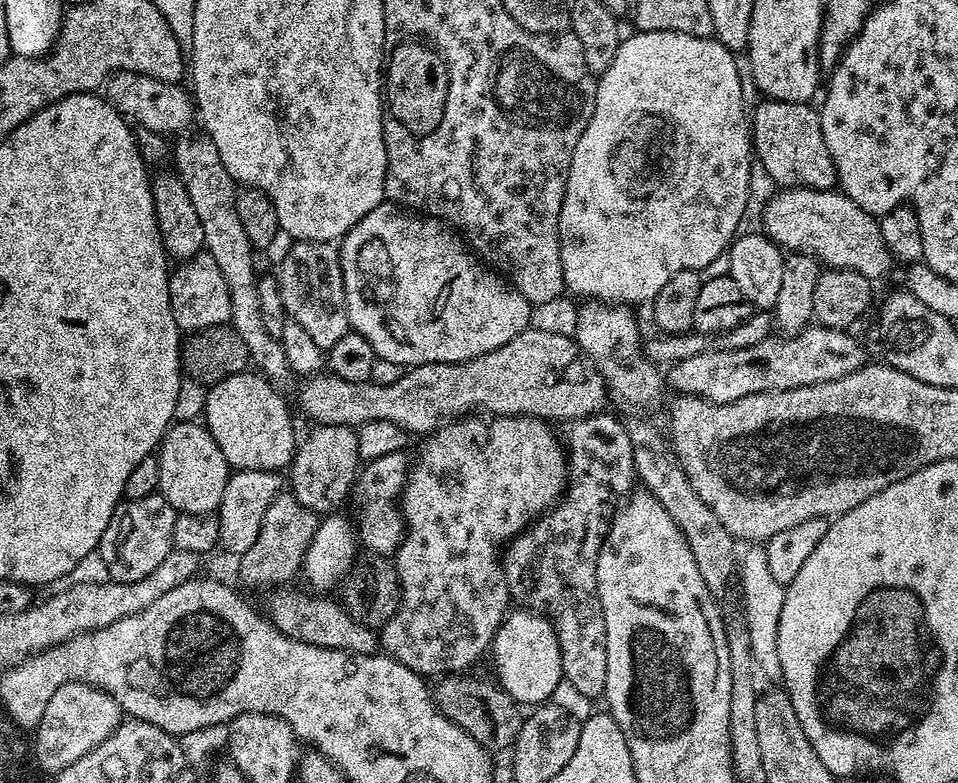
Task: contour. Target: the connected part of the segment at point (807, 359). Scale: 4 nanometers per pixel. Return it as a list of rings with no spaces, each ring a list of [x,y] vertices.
[[[809,326],[787,338],[769,338],[758,346],[746,346],[746,350],[722,350],[694,354],[682,362],[671,365],[666,380],[685,396],[700,396],[715,404],[729,404],[743,396],[759,392],[781,392],[801,388],[807,384],[830,382],[842,378],[866,363],[864,352],[853,333],[838,328]]]

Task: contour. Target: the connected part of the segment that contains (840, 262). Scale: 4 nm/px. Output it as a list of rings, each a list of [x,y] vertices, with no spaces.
[[[786,188],[777,191],[765,207],[762,228],[769,240],[789,253],[807,253],[809,257],[815,257],[821,265],[854,270],[873,282],[879,281],[879,276],[886,275],[894,267],[890,250],[882,242],[877,217],[866,214],[866,210],[858,206],[858,202],[839,190],[819,192],[809,188]]]

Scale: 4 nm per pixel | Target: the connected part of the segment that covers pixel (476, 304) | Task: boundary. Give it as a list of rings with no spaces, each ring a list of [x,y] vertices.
[[[385,202],[374,206],[366,218],[362,218],[339,241],[338,251],[342,266],[342,282],[346,294],[346,314],[351,331],[362,334],[370,346],[374,346],[374,354],[378,360],[394,362],[401,366],[415,366],[418,364],[437,364],[438,362],[462,362],[470,358],[478,358],[482,354],[490,354],[490,350],[498,350],[498,346],[506,346],[510,338],[522,334],[524,329],[533,323],[533,305],[503,276],[497,274],[491,267],[485,266],[469,249],[465,241],[443,220],[427,214],[413,214],[401,205]]]

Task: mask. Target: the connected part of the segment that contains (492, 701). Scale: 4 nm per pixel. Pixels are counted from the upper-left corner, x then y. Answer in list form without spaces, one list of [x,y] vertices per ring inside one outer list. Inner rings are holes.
[[[448,674],[437,681],[433,700],[440,712],[466,730],[476,742],[492,752],[511,749],[517,740],[524,714],[511,695],[497,683],[472,678],[470,674]]]

